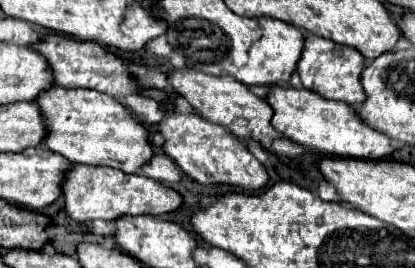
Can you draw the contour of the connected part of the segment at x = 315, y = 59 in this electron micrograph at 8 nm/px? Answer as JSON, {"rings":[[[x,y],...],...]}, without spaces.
{"rings":[[[312,33],[306,35],[306,47],[302,51],[302,59],[298,63],[298,75],[302,79],[304,89],[310,89],[318,93],[324,99],[336,99],[344,101],[348,105],[362,103],[366,99],[362,83],[360,83],[360,73],[364,71],[364,57],[346,45],[338,45],[330,39],[316,37]]]}

